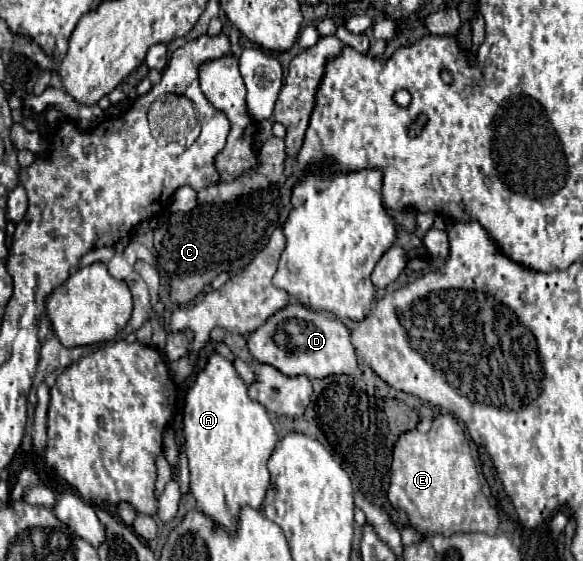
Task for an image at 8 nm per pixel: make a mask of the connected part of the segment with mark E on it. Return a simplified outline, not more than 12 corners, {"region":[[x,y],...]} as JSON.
{"region":[[452,414],[396,440],[388,500],[420,534],[496,534]]}

